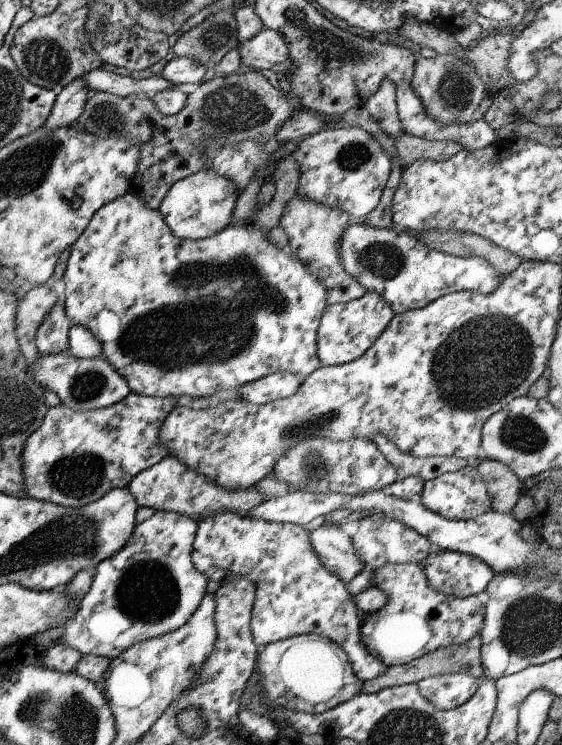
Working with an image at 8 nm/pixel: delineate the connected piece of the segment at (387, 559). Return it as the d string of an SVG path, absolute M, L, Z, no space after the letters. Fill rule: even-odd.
M377 513L365 518L358 518L360 528L352 537L357 555L362 558L366 566L372 570L385 564L422 563L433 549L431 542L424 536L404 526L400 521L393 519L390 514Z

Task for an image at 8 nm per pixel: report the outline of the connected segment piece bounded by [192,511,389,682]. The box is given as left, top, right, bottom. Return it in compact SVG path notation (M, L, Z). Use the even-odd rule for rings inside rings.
M230 511L216 513L199 520L192 558L196 568L208 576L209 580L224 584L248 579L256 584L251 631L259 653L272 643L312 633L339 644L348 655L356 676L364 682L378 679L389 671L389 666L373 657L361 643L360 612L356 608L352 595L347 591L346 583L327 569L322 558L315 551L311 540L311 527L272 522Z

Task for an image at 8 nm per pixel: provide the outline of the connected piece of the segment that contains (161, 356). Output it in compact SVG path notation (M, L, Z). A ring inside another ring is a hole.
M126 194L104 206L91 220L81 238L72 247L66 271L59 285L66 299L65 309L72 325L91 329L102 342L104 358L127 379L131 392L149 397L202 398L218 390L233 389L246 383L262 379L277 372L289 372L306 378L322 366L317 350L317 332L322 313L327 304L327 290L317 274L308 270L308 266L298 260L287 248L278 248L271 243L261 230L254 230L251 219L243 223L232 224L205 239L181 239L171 231L163 213L151 209L139 197Z

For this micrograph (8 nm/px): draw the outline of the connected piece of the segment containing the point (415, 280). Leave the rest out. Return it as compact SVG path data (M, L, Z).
M366 221L348 225L342 233L339 244L339 257L343 269L367 291L379 292L390 304L395 314L410 309L421 309L442 295L460 291L492 292L501 279L491 264L478 257L457 257L438 249L430 249L408 231L393 228L378 228L366 224Z

